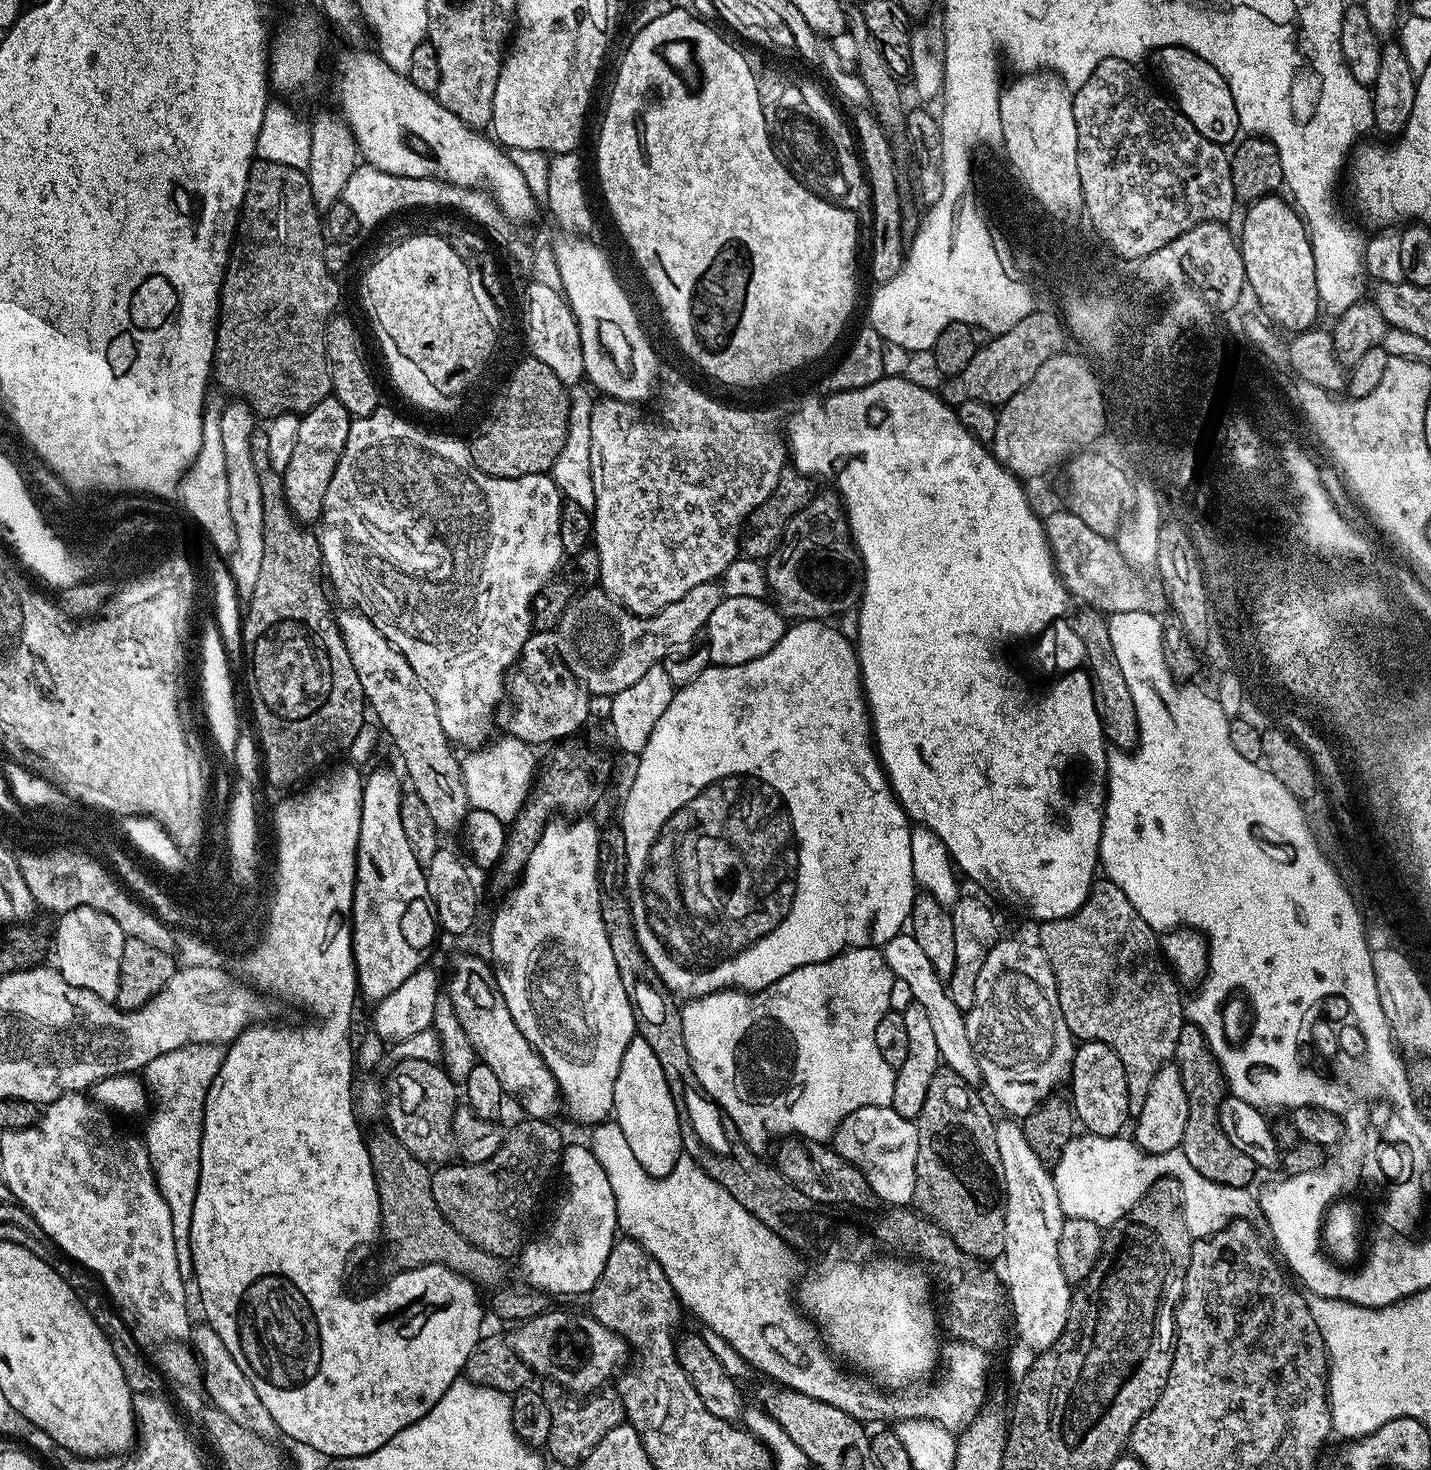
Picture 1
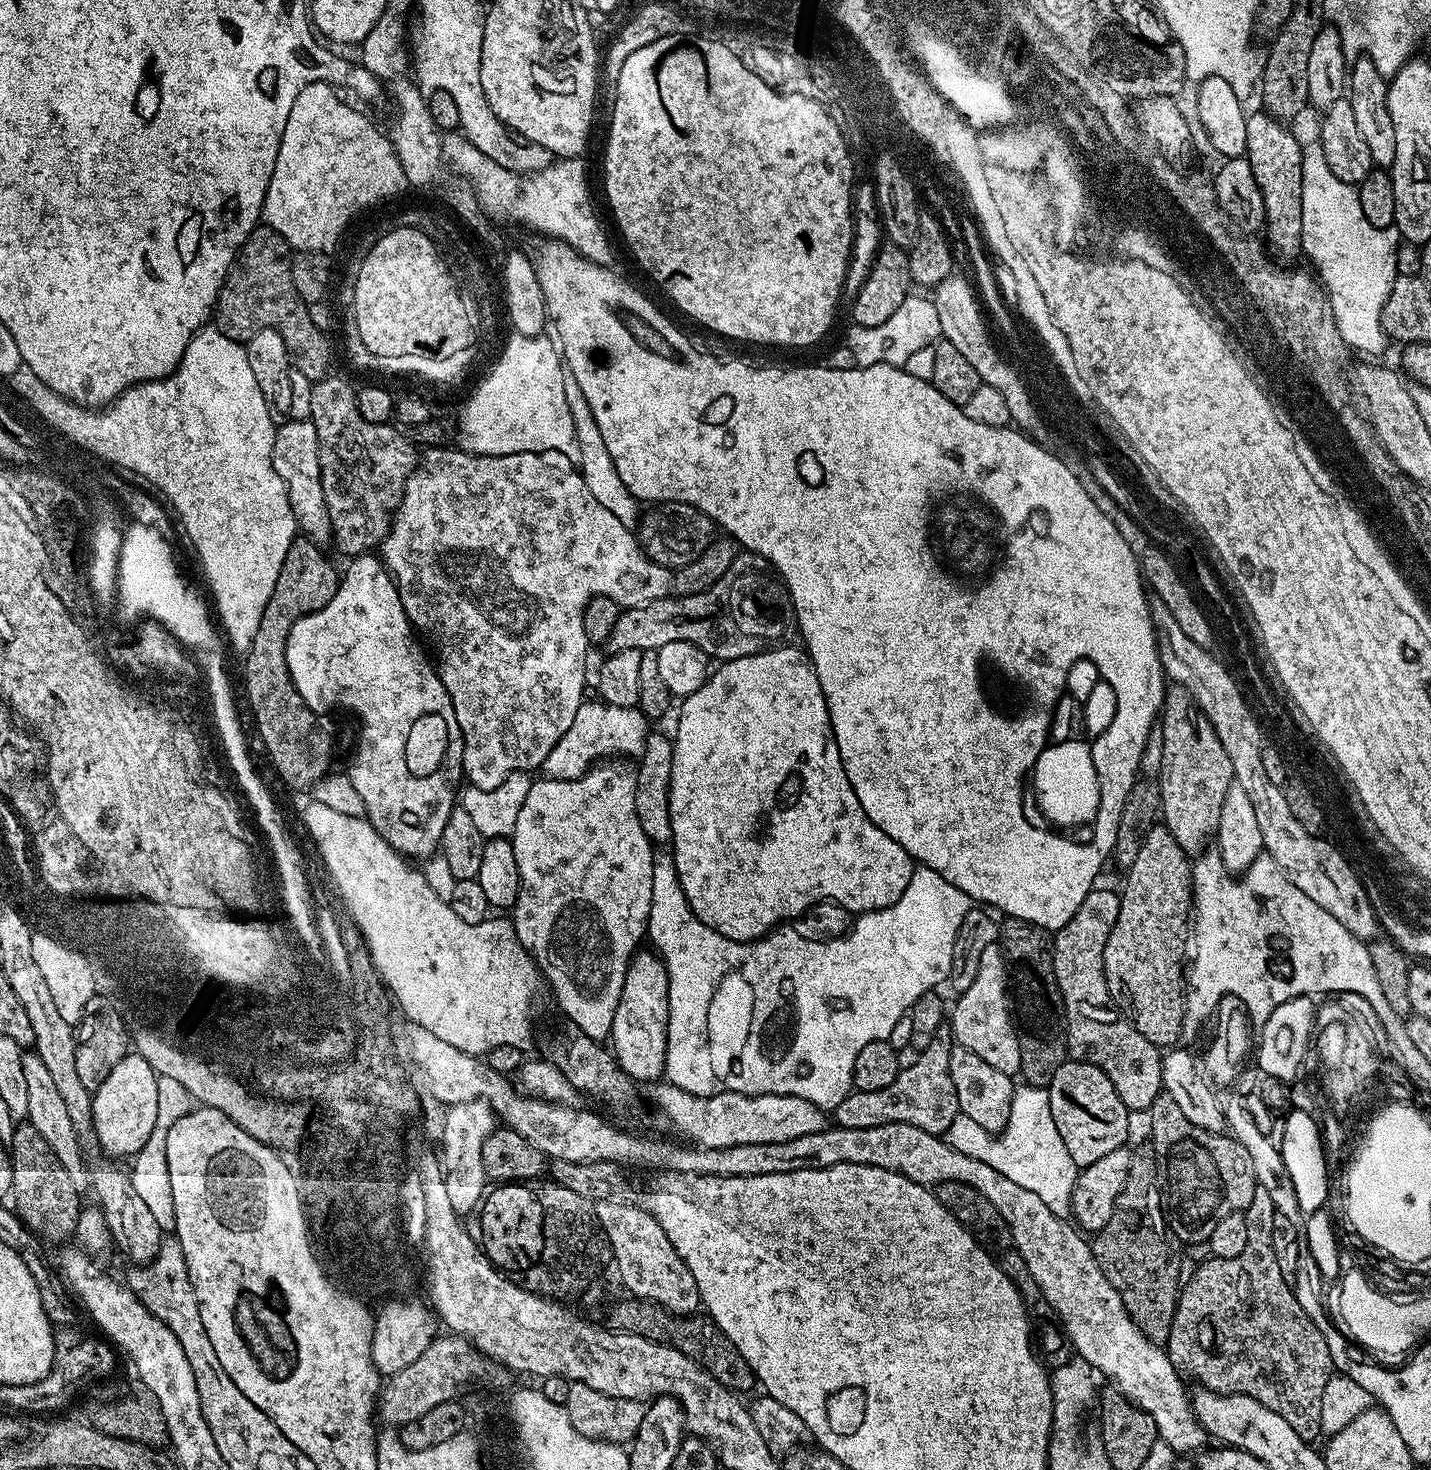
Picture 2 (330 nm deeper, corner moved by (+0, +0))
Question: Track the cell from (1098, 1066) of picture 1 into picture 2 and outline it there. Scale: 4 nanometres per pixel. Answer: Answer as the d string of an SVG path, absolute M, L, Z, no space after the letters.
M1069 1058L1062 1066L1058 1066L1047 1089L1054 1126L1058 1126L1058 1134L1076 1165L1087 1166L1098 1162L1098 1158L1106 1158L1106 1154L1129 1143L1128 1107L1122 1098L1118 1098L1114 1082L1110 1082L1110 1078L1106 1078L1098 1066Z

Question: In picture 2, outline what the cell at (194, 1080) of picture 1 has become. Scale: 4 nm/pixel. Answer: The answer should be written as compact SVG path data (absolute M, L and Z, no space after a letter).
M157 1075L158 1082L158 1122L154 1122L154 1130L150 1130L150 1138L146 1138L146 1146L131 1157L130 1175L134 1190L146 1202L146 1207L154 1214L161 1233L172 1234L176 1230L174 1218L174 1194L170 1194L170 1170L166 1166L166 1134L170 1134L170 1126L178 1122L186 1113L192 1111L194 1101L186 1086L175 1078Z

